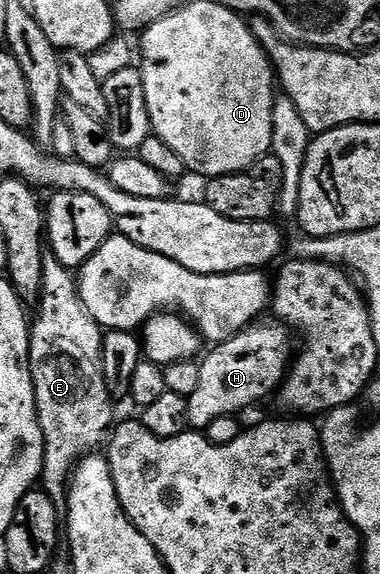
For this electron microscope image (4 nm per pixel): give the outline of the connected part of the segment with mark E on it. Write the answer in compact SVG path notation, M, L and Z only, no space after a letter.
M54 256L43 258L44 275L42 296L37 301L39 318L34 318L31 331L31 378L35 388L35 406L43 432L43 471L41 489L52 501L66 502L71 474L80 460L94 454L95 449L108 440L113 429L111 404L113 398L107 390L107 376L103 374L104 330L89 315L79 294L77 277Z

